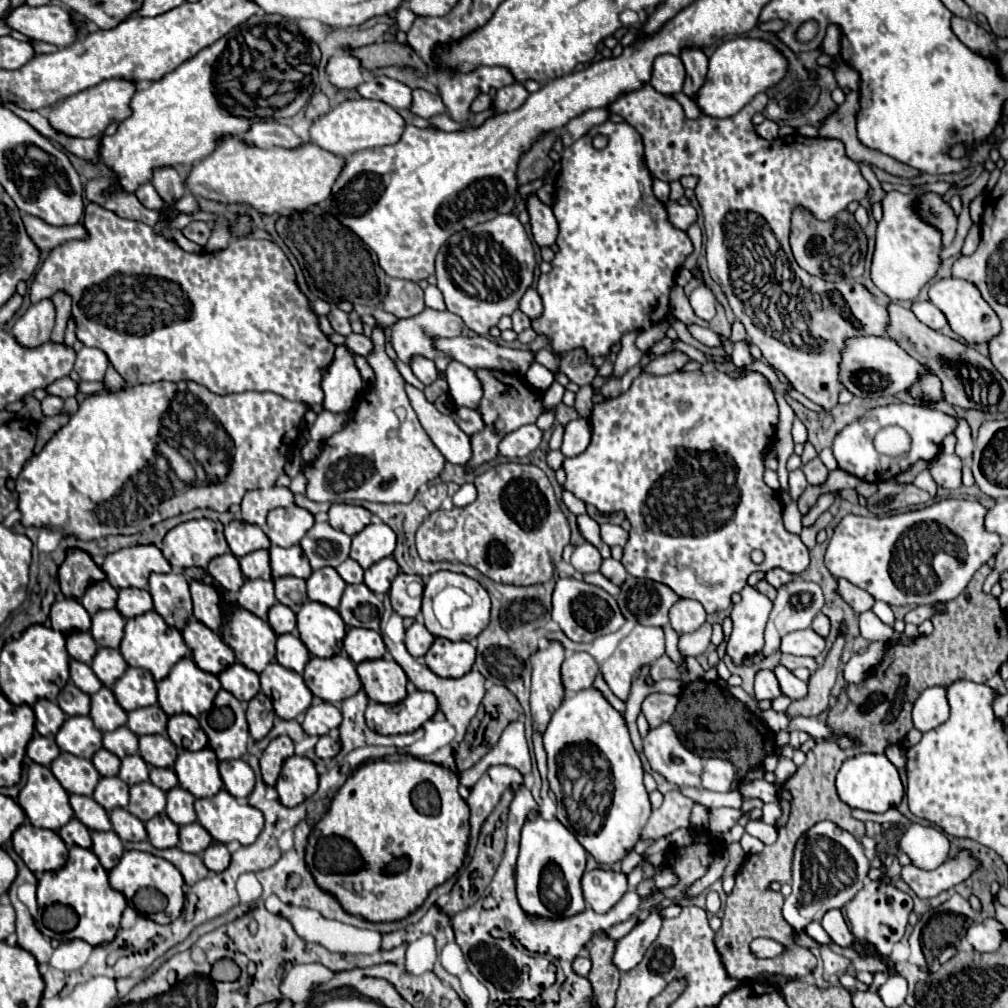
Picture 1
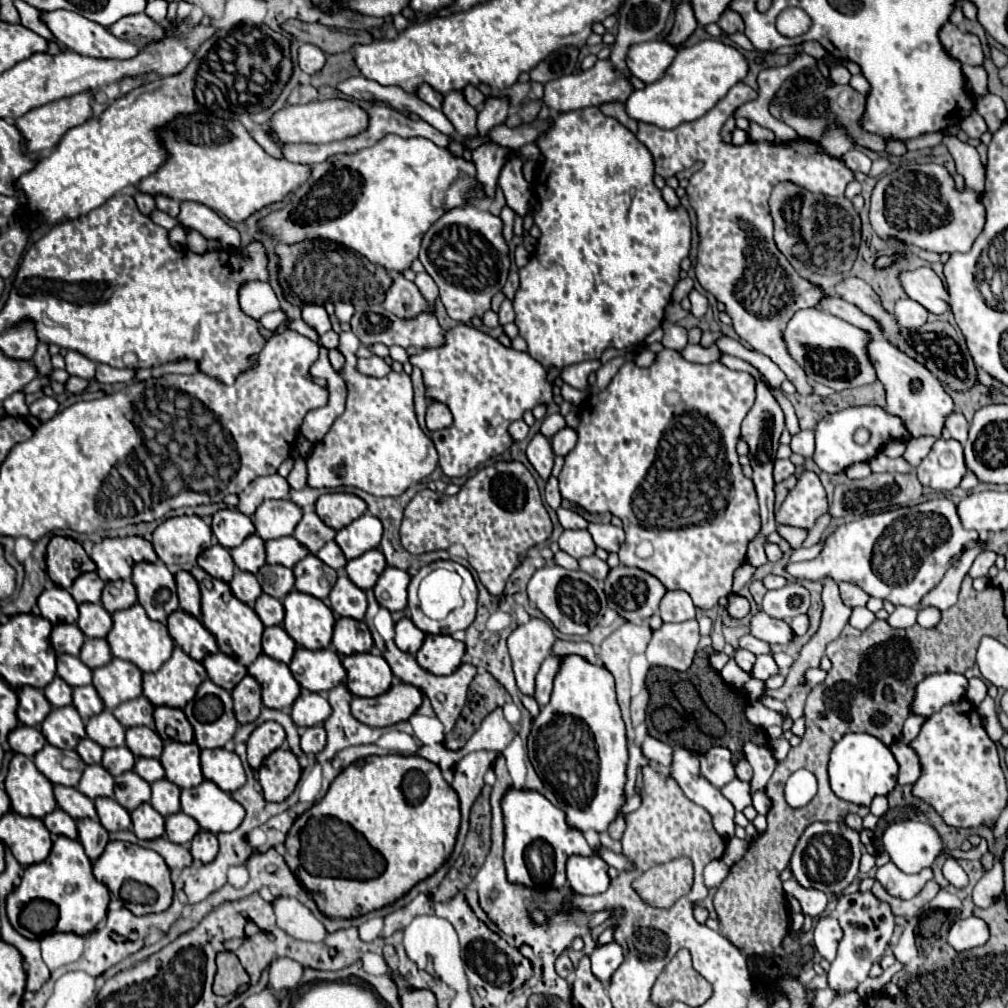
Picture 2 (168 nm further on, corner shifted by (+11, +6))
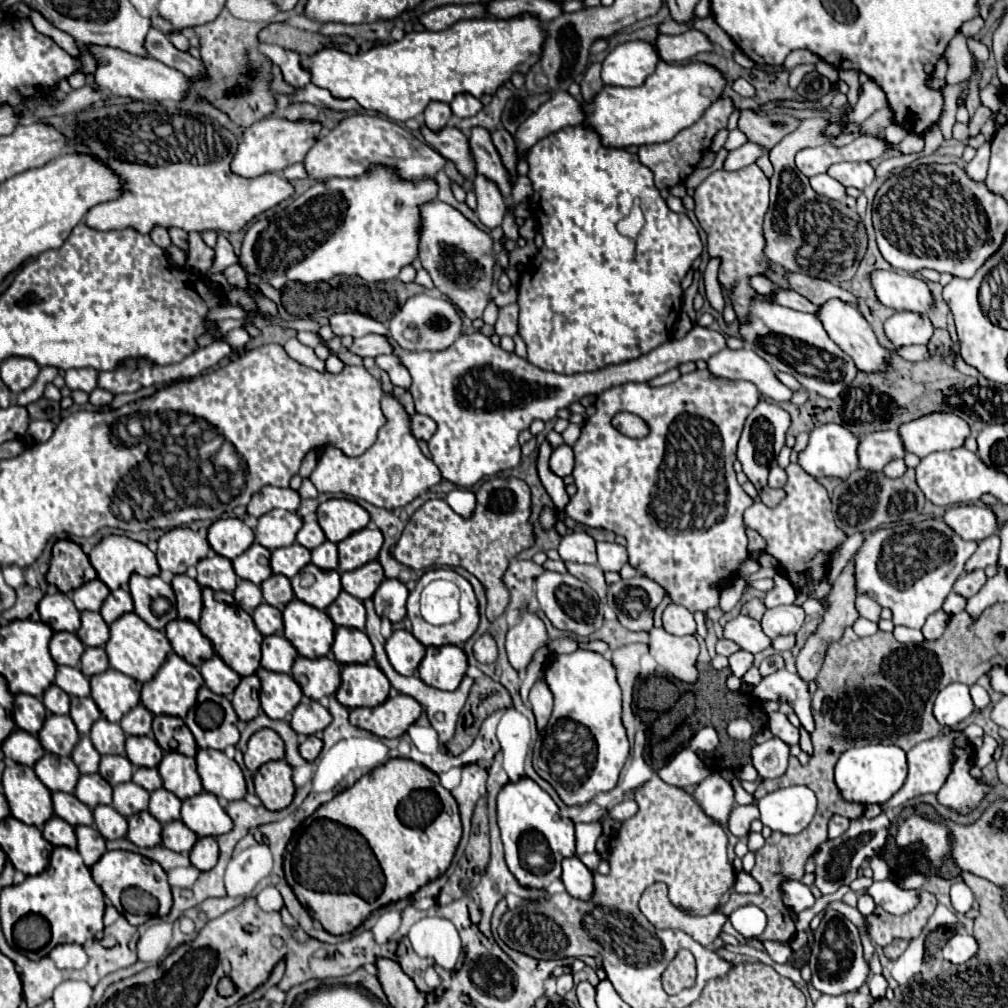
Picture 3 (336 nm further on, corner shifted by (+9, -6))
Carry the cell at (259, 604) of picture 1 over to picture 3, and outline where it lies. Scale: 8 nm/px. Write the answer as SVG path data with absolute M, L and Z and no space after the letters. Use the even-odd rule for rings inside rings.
M239 580L237 582L237 588L233 592L233 598L235 602L245 610L245 612L253 612L261 602L263 602L263 596L261 596L261 588L257 584L251 584L247 580Z

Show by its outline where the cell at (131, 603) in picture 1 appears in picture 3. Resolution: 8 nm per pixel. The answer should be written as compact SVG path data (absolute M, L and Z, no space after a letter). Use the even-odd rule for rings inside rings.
M115 590L107 596L107 600L101 606L101 616L107 624L113 624L119 616L133 612L133 598L127 590Z

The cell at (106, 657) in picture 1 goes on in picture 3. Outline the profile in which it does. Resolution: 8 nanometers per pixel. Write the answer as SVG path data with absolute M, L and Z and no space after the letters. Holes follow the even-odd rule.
M85 648L81 656L81 672L91 678L95 674L101 674L109 668L109 660L103 648Z

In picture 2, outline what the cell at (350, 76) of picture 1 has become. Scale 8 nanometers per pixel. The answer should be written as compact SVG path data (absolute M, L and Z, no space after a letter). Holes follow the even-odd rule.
M301 44L297 50L297 56L299 56L299 68L307 74L319 72L325 64L325 54L313 44Z

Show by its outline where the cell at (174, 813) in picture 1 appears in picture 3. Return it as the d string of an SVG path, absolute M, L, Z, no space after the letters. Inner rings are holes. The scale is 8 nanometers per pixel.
M159 788L155 792L151 792L151 800L149 800L149 812L161 822L161 824L167 824L167 822L173 822L173 820L179 820L179 810L181 810L181 800L165 790L165 788Z

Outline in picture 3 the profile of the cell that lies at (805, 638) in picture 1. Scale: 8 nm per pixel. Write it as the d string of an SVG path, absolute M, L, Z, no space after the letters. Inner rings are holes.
M737 616L731 622L727 622L725 626L725 638L737 642L743 650L757 654L763 652L765 648L769 648L773 644L771 638L767 638L767 634L763 632L761 624L749 616Z

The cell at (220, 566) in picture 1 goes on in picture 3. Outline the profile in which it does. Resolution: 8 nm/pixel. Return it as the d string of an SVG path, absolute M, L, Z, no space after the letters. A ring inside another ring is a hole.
M213 556L213 558L203 558L197 564L197 582L213 590L233 592L237 574L233 570L233 564L227 558Z

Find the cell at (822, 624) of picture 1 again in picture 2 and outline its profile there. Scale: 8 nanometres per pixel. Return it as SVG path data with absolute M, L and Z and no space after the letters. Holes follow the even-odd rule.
M801 614L801 616L795 616L793 620L789 620L789 628L791 628L791 632L793 632L795 636L803 636L803 634L807 632L807 628L809 628L807 616Z

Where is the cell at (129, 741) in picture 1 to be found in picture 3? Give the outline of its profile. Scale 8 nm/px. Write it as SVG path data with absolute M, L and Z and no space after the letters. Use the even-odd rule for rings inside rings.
M105 718L97 720L89 732L89 738L99 754L125 754L125 732L119 724L113 724Z

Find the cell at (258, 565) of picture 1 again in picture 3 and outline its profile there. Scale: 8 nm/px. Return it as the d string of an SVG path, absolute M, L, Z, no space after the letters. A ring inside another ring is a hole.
M255 542L247 552L243 552L241 556L237 556L233 560L233 568L239 578L249 580L253 584L261 584L263 580L267 580L271 576L269 556L271 556L271 552Z

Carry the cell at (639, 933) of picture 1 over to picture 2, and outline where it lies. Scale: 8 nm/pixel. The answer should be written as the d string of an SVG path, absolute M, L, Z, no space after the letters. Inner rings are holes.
M611 942L607 946L599 946L591 954L591 970L603 986L609 986L609 980L621 962L623 962L623 952L617 942Z

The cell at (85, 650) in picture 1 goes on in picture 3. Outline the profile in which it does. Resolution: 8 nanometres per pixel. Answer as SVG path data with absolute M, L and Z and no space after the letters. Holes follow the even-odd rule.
M55 632L49 644L49 652L57 664L77 666L85 652L85 646L73 632Z

